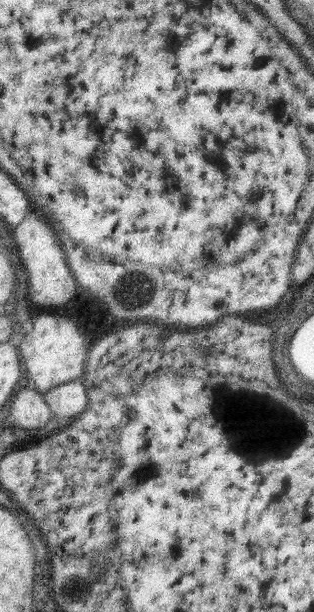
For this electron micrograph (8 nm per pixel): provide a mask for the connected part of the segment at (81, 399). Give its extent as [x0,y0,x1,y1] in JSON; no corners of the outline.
[43,379,88,420]

